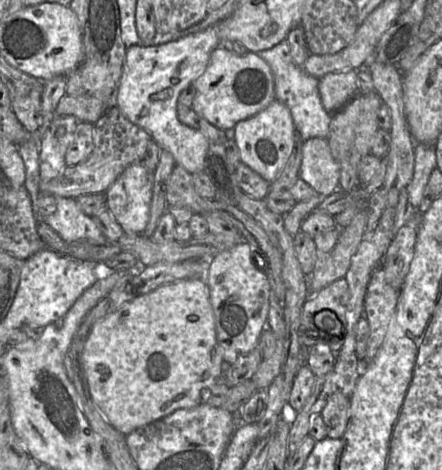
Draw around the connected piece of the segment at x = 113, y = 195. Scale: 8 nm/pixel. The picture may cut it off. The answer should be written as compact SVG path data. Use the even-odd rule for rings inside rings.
M141 162L128 166L106 190L106 205L125 233L141 234L150 217L154 171Z

